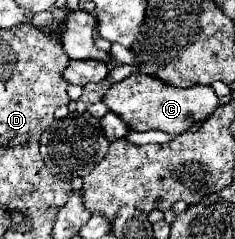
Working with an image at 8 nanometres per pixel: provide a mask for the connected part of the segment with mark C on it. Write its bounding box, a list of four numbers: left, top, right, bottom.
[102,73,218,135]

